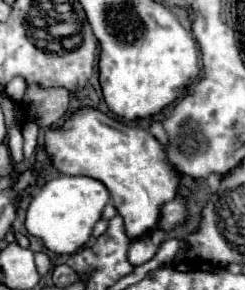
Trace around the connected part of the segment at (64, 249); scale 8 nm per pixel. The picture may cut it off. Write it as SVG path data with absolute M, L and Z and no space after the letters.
M61 175L47 181L31 199L27 209L27 233L37 237L49 251L57 255L71 255L83 247L93 233L95 223L101 219L103 207L109 203L107 187L91 177Z

